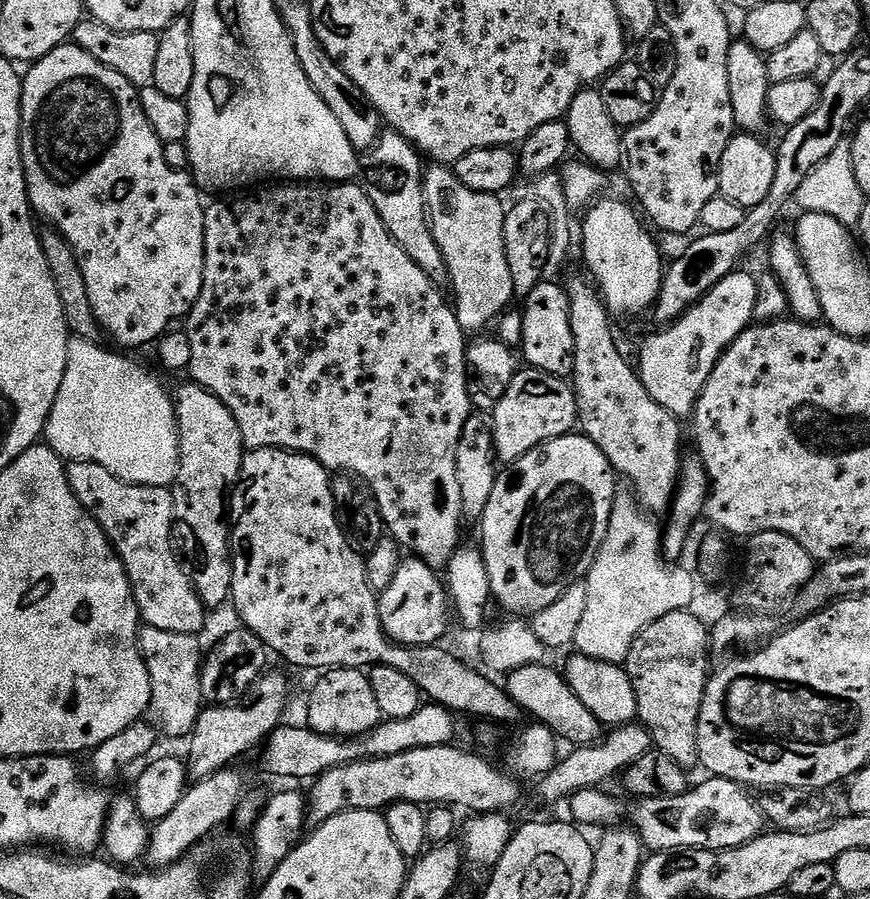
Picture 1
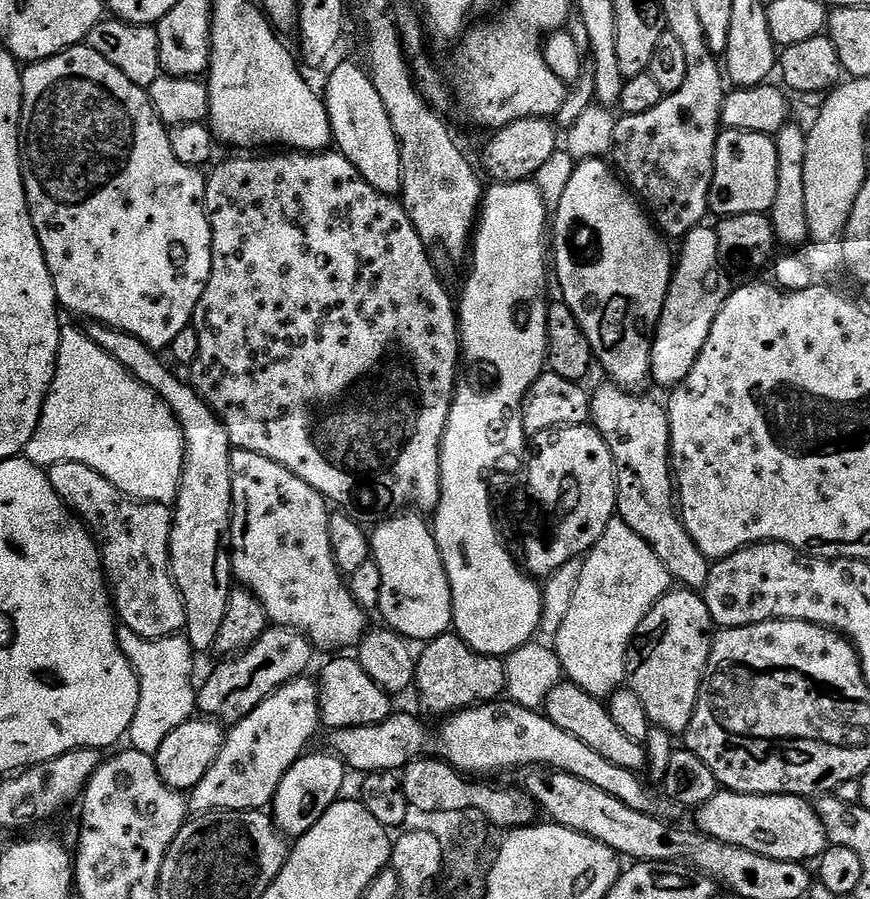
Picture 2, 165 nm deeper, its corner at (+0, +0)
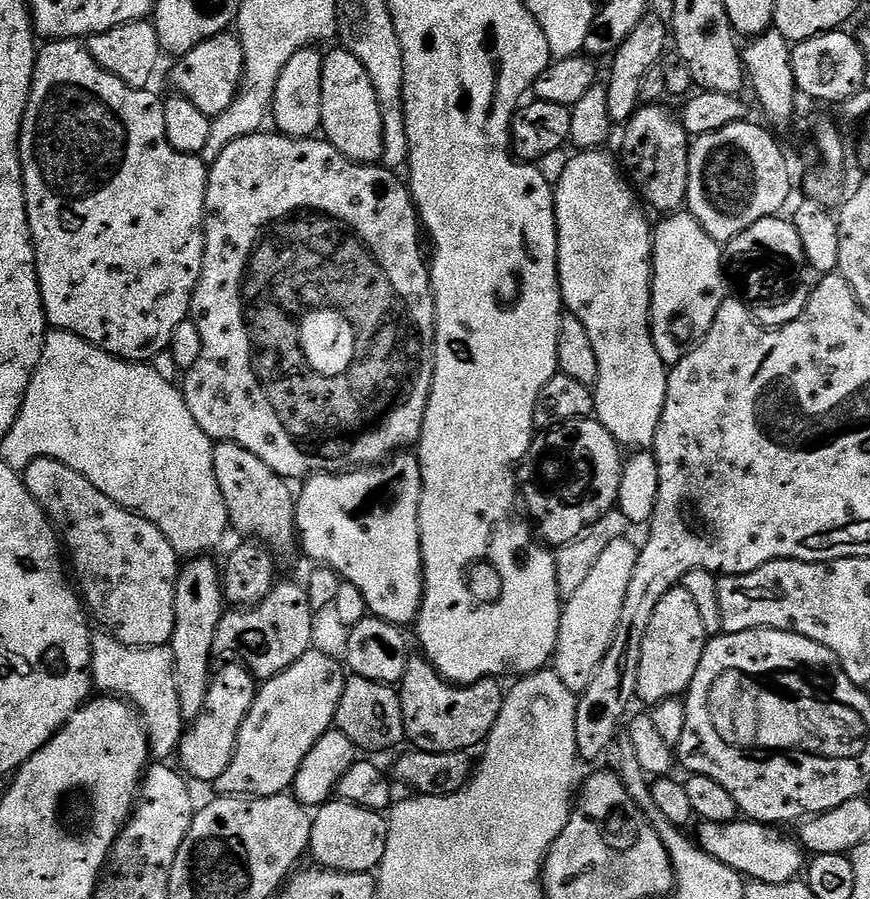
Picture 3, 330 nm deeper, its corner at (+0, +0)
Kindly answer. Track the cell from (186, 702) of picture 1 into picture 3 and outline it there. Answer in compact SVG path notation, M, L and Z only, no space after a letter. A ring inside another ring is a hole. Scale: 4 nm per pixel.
M97 631L92 638L92 683L101 693L127 700L139 712L144 729L148 732L148 751L157 761L164 762L169 759L167 756L177 755L186 722L182 718L182 706L178 704L178 685L174 682L174 654L171 647L131 648L118 642L109 632Z

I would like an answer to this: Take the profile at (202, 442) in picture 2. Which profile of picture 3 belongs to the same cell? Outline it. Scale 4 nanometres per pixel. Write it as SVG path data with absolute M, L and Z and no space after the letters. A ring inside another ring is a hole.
M192 558L188 564L179 569L176 577L176 597L174 598L174 634L170 641L170 647L174 654L174 682L178 685L178 704L182 706L182 718L185 722L191 722L199 718L206 706L206 694L212 684L214 675L214 663L212 656L216 652L216 635L218 634L218 622L226 611L224 599L224 585L222 572L212 558Z

